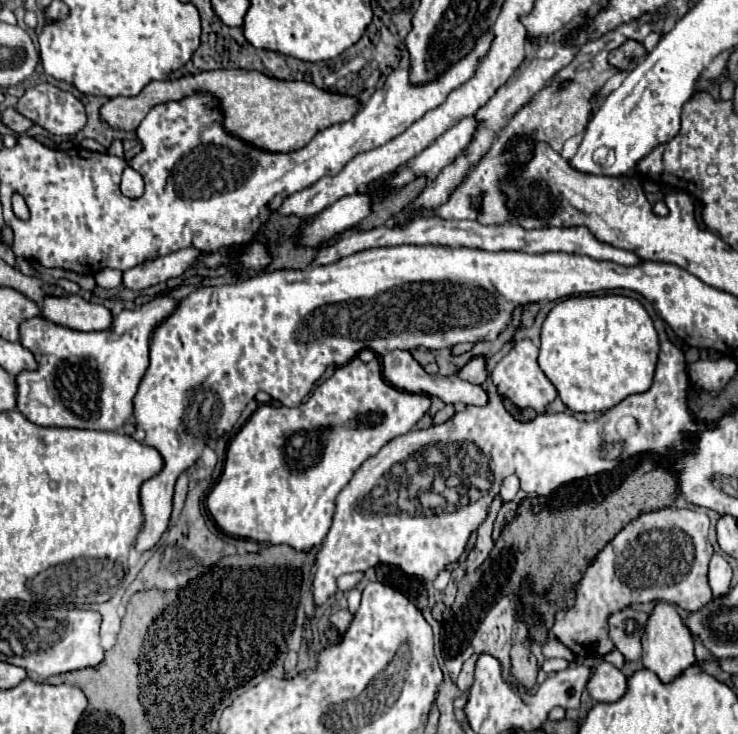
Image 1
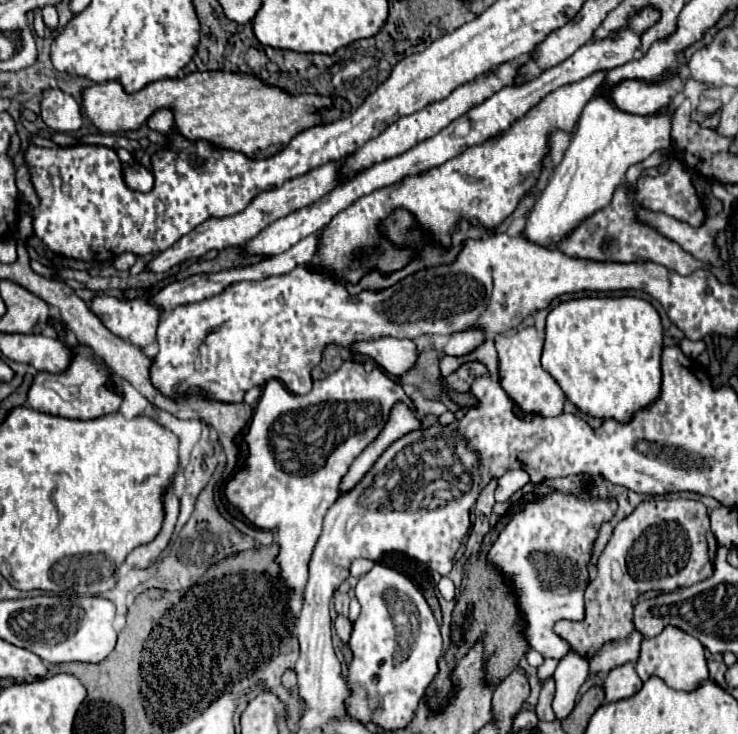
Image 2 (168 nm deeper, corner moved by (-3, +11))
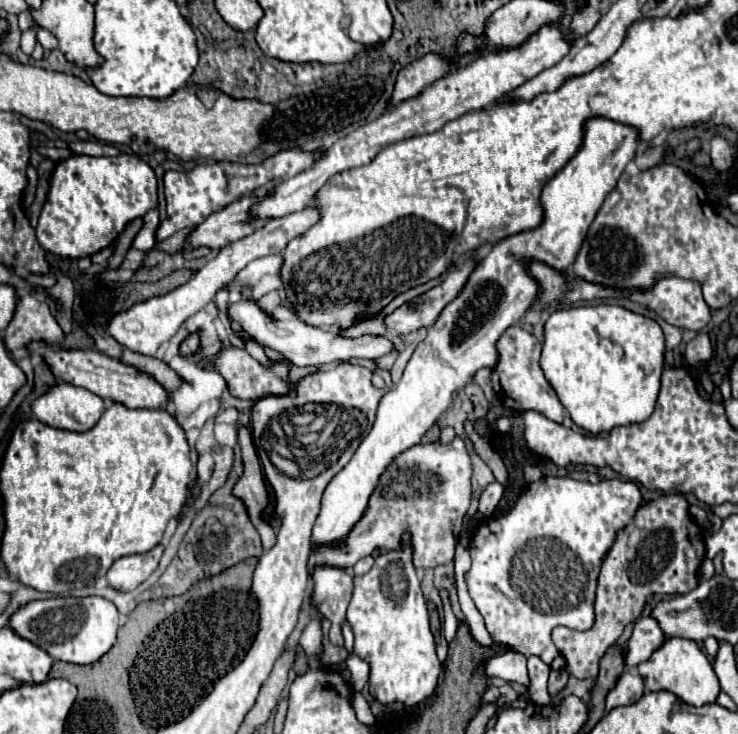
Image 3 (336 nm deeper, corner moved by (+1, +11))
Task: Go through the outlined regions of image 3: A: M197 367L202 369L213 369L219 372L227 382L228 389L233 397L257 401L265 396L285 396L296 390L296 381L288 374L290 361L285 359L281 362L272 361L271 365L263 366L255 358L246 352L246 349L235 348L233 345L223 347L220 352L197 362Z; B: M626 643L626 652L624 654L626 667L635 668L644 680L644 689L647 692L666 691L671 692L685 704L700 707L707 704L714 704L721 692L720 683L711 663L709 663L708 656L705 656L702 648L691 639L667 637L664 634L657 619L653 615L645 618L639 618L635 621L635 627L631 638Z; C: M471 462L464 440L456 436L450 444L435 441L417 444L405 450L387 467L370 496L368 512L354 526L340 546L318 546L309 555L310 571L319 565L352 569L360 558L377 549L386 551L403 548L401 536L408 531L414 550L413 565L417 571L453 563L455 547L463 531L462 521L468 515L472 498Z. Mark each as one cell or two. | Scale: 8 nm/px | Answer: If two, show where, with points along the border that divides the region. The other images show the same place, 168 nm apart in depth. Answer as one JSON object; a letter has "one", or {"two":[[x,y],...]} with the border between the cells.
{"A":"one","B":{"two":[[668,637],[647,659],[641,661],[635,668]]},"C":"one"}

